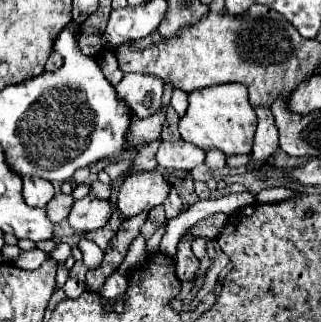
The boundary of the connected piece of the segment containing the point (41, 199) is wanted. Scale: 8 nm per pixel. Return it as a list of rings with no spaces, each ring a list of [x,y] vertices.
[[[23,177],[23,199],[29,207],[45,207],[53,195],[55,189],[51,181],[41,179],[41,177]]]

